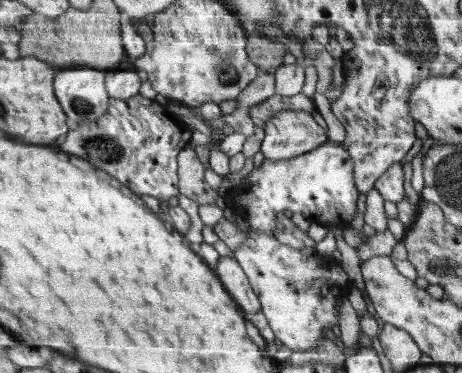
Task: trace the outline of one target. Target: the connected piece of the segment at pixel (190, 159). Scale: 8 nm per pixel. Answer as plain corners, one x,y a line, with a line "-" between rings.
189,147
182,150
178,160
181,194
198,205
216,203
220,192
208,184
206,168
195,149

